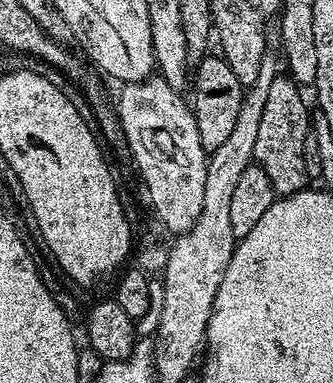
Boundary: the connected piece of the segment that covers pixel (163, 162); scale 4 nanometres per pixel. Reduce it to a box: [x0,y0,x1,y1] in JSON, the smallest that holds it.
[115,75,208,235]

